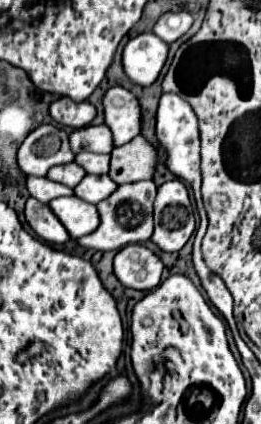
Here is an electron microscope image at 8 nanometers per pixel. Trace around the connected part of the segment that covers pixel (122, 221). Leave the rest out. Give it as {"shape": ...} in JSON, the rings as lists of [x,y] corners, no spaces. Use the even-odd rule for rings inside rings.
{"shape":[[[137,181],[129,185],[121,185],[111,197],[103,199],[97,209],[101,215],[101,225],[91,233],[81,237],[77,243],[95,251],[113,251],[123,249],[131,243],[143,243],[153,235],[153,201],[157,195],[157,187],[153,181]]]}

